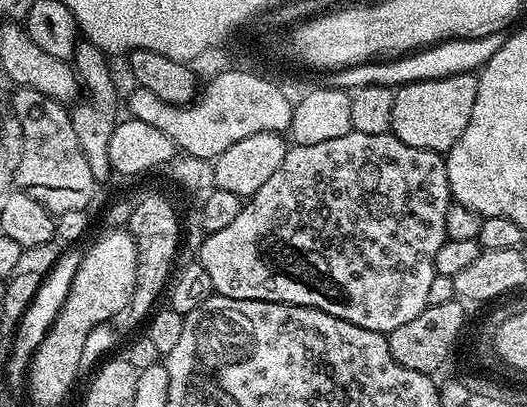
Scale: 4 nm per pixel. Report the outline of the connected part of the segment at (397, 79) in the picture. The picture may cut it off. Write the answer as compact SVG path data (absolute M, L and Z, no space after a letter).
M492 34L479 40L451 41L448 44L432 46L421 58L412 58L410 62L393 63L393 66L374 66L369 70L356 70L345 67L328 77L328 85L337 89L354 90L363 86L387 86L399 88L407 83L424 82L427 79L448 78L451 75L472 73L482 69L489 62L491 56L502 47L506 37L500 34Z

